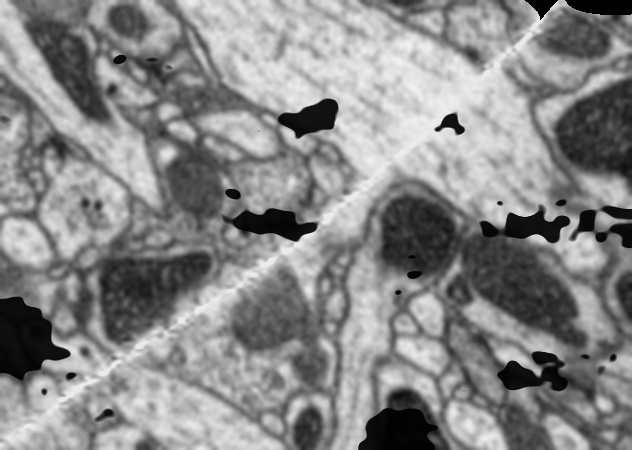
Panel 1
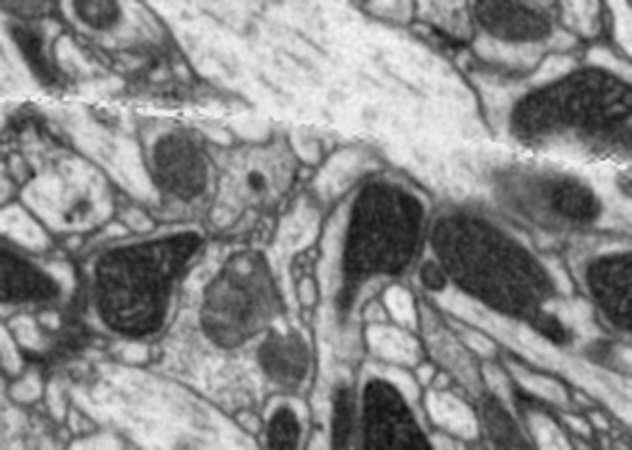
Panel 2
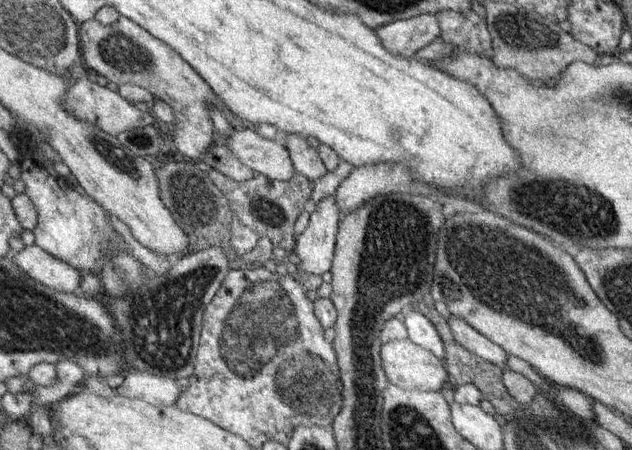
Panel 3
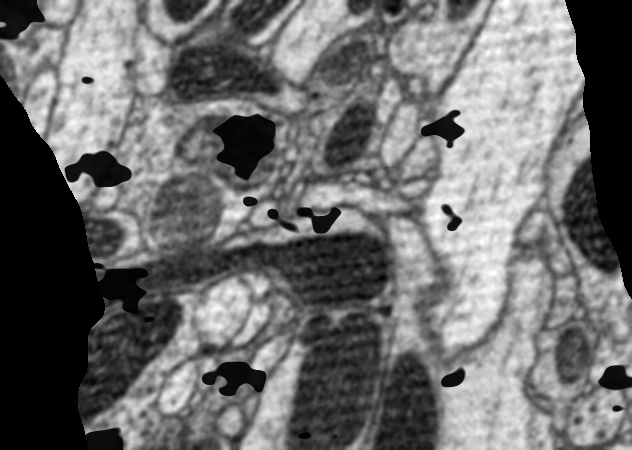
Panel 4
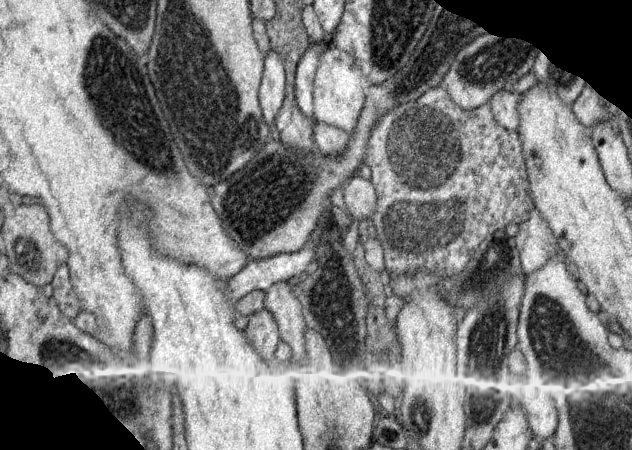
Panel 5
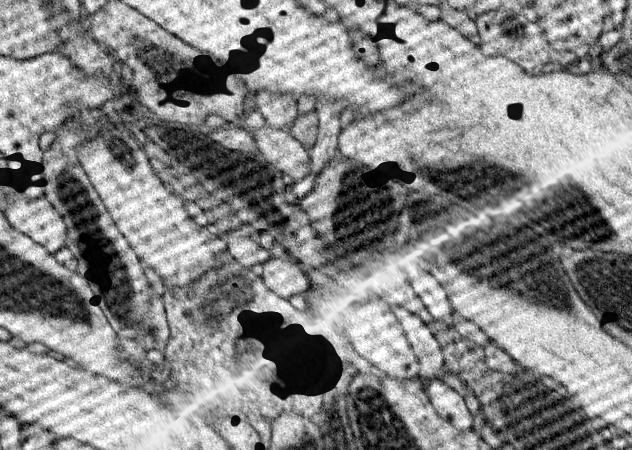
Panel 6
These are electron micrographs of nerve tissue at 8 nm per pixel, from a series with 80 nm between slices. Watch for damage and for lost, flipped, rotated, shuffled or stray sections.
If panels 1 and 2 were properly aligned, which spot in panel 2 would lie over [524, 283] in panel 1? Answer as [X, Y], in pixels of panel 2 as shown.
[497, 271]

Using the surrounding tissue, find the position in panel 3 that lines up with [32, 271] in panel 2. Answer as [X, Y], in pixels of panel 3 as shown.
[50, 312]

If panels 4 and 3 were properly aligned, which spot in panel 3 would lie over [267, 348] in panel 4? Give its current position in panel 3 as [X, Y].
[457, 331]

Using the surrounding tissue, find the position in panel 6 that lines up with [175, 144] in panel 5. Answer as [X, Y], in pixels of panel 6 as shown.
[467, 209]

